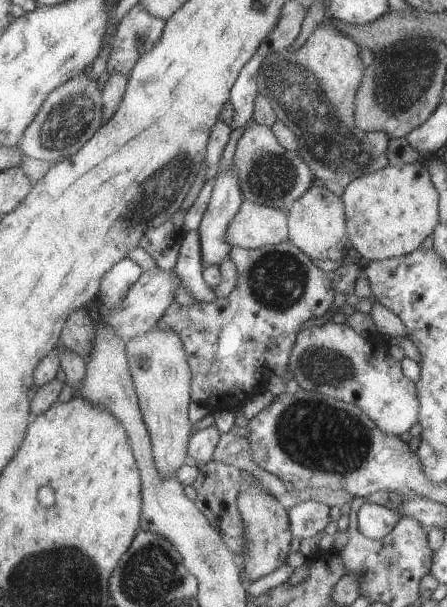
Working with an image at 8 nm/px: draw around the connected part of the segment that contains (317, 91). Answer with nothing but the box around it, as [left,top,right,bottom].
[258,18,390,197]

